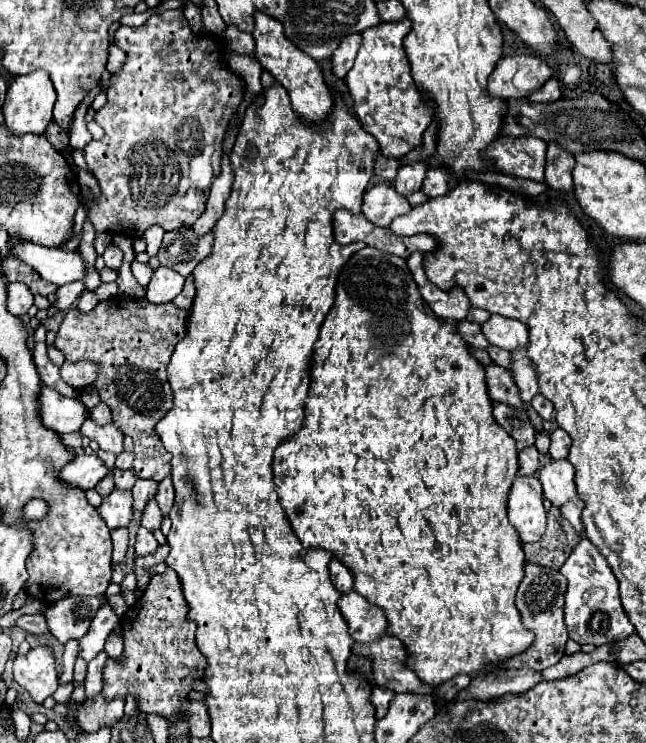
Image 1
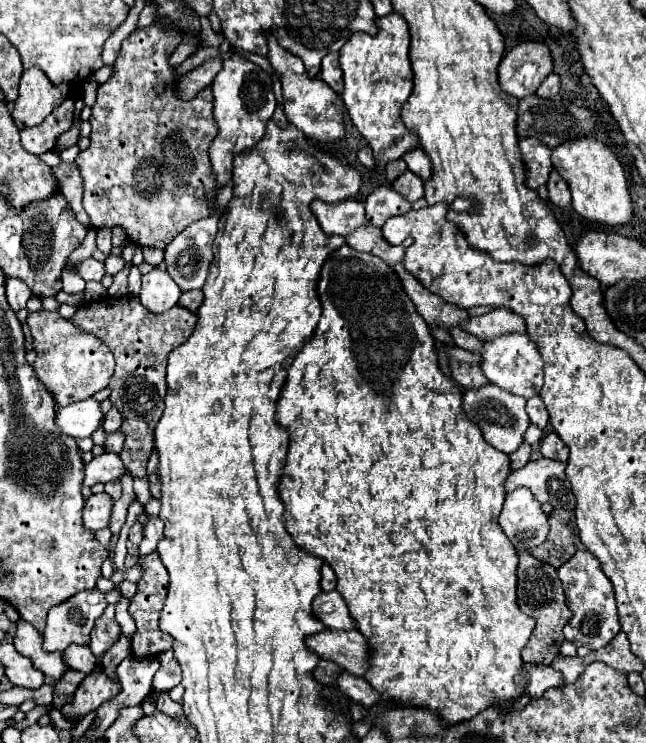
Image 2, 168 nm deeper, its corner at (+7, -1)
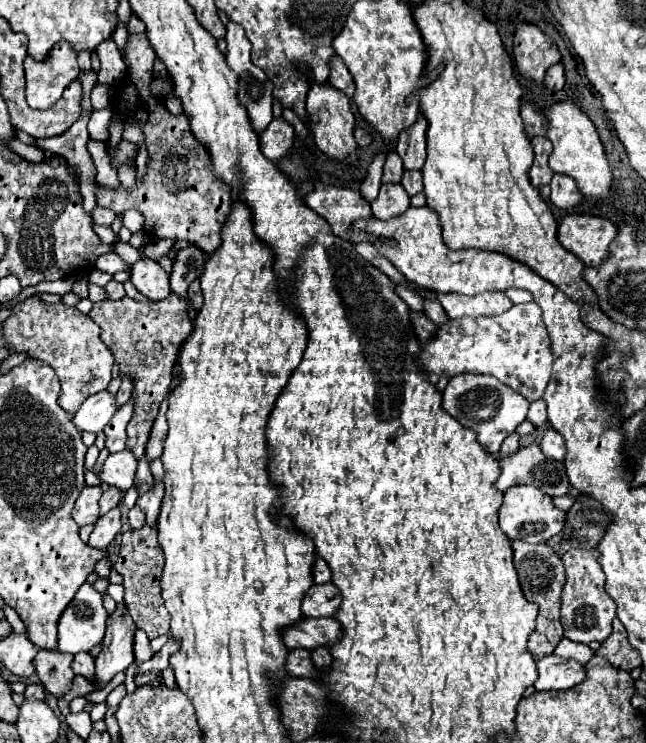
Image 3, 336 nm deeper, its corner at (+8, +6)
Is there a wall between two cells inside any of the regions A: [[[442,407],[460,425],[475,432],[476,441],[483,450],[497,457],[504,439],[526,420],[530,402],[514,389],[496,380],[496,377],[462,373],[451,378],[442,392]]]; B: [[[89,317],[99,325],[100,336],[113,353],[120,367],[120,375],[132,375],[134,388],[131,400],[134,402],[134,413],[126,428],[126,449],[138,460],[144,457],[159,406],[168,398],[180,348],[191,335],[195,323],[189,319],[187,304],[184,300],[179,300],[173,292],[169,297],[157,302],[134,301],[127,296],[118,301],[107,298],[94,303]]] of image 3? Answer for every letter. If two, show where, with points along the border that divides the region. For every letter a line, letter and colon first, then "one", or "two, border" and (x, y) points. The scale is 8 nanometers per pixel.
A: one
B: one

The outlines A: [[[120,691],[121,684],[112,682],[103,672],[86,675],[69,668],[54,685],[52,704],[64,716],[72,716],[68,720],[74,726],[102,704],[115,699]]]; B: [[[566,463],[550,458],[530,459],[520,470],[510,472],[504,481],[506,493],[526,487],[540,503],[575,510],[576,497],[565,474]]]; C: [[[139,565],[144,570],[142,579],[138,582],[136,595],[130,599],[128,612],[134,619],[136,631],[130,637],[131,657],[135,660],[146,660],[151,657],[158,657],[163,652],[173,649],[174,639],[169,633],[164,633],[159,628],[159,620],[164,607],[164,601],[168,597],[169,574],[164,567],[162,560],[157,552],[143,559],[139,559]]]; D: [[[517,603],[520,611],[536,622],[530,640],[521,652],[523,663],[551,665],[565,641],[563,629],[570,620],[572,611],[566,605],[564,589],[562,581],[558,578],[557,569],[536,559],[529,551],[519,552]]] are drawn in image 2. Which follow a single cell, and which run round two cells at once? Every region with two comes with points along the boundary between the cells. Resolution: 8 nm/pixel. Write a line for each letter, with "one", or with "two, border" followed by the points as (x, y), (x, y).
A: two, border (87, 675), (80, 681), (72, 693), (72, 698), (59, 709)
B: one
C: one
D: one

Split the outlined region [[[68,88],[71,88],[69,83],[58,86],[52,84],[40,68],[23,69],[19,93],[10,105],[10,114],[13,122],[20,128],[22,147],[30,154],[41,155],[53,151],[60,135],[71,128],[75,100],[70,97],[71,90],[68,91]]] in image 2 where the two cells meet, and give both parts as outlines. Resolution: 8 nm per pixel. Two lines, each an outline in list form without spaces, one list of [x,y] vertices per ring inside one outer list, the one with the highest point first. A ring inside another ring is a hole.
[[[40,68],[23,69],[19,83],[19,93],[10,105],[10,114],[16,125],[25,128],[40,125],[46,116],[61,107],[70,96],[69,83],[58,86],[50,82]]]
[[[67,97],[61,107],[46,116],[40,125],[31,128],[20,128],[22,147],[30,154],[41,155],[55,148],[57,139],[62,133],[67,133],[73,121],[74,103],[72,97]]]

